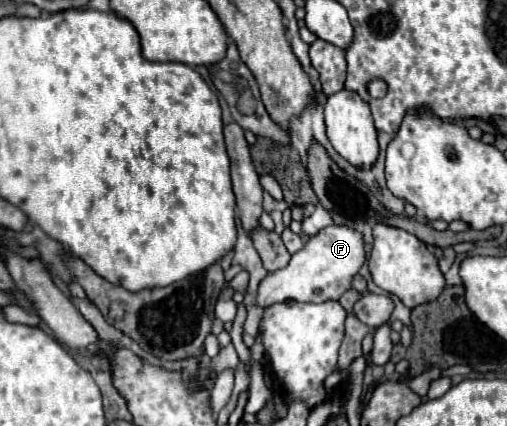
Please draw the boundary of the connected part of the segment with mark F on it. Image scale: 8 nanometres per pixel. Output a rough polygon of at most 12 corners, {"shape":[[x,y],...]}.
{"shape":[[330,225],[268,273],[256,305],[338,299],[366,259]]}

